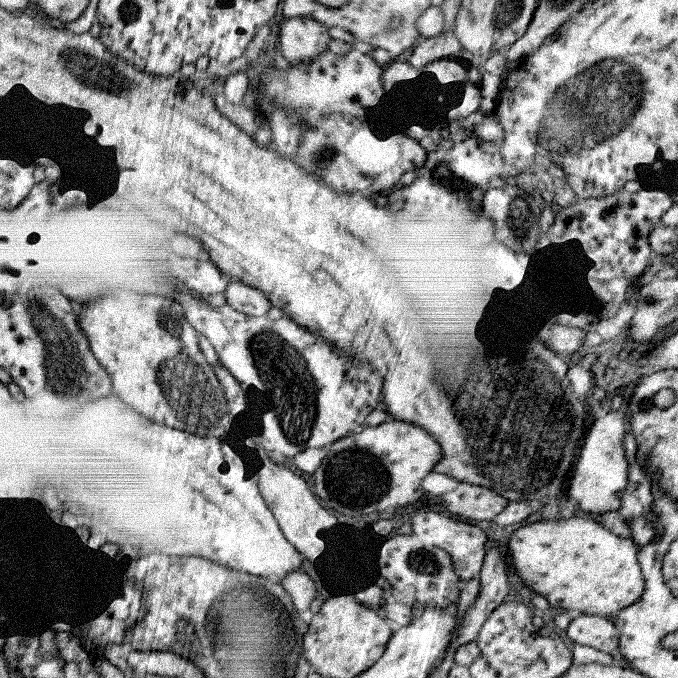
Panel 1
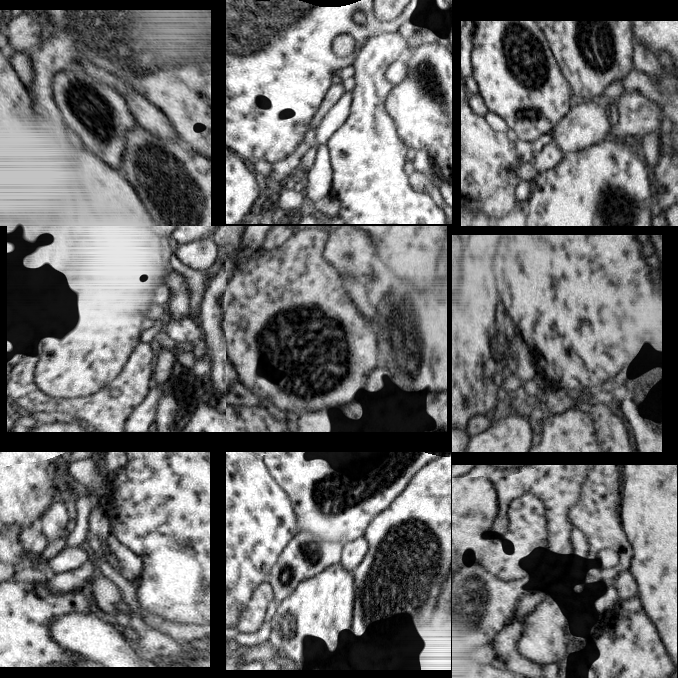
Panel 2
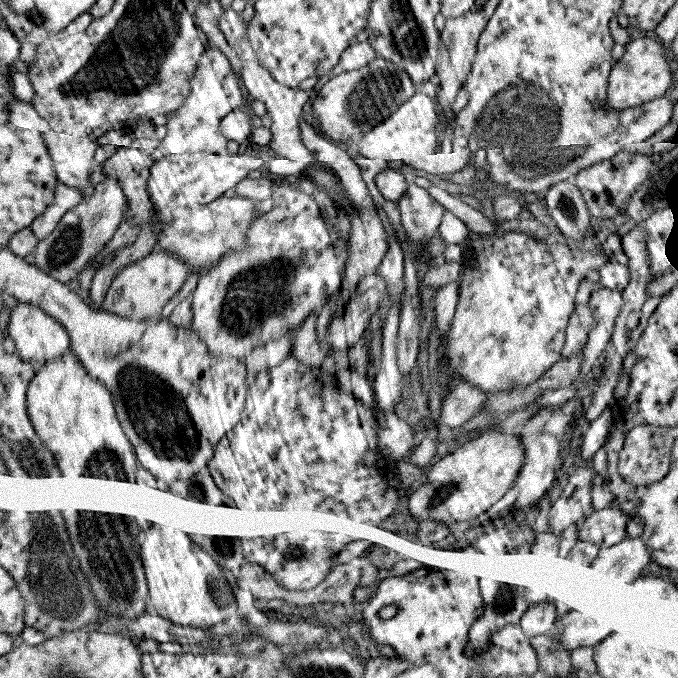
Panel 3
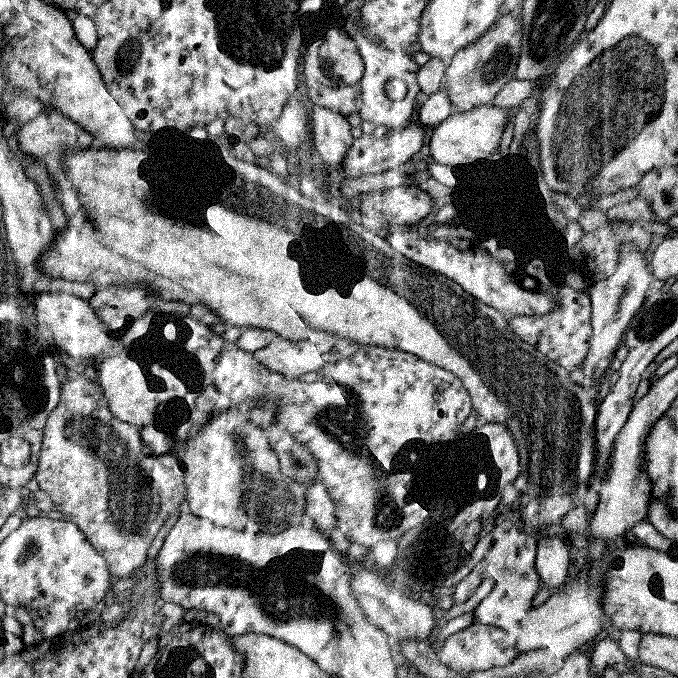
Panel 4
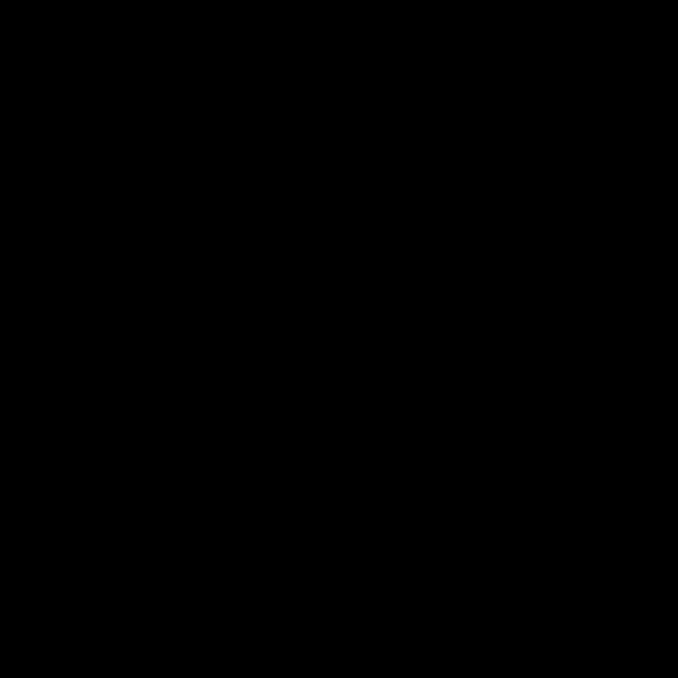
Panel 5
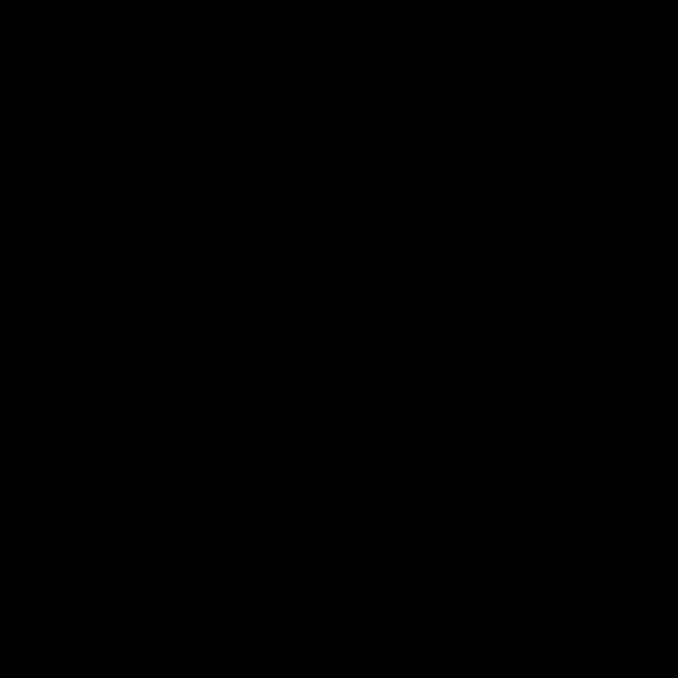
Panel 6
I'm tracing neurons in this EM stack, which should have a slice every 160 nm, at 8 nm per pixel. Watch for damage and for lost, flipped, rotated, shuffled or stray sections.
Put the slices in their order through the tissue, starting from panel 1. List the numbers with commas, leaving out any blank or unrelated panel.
1, 4, 3, 2

